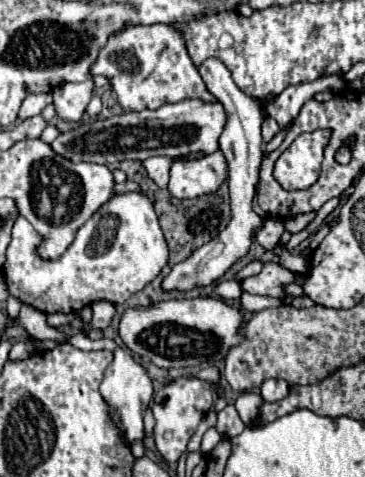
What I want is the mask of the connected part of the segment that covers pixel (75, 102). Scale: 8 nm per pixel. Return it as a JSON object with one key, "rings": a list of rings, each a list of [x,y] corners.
{"rings":[[[90,77],[82,83],[64,83],[56,87],[52,95],[58,117],[62,117],[64,121],[78,121],[94,95],[94,81]]]}

